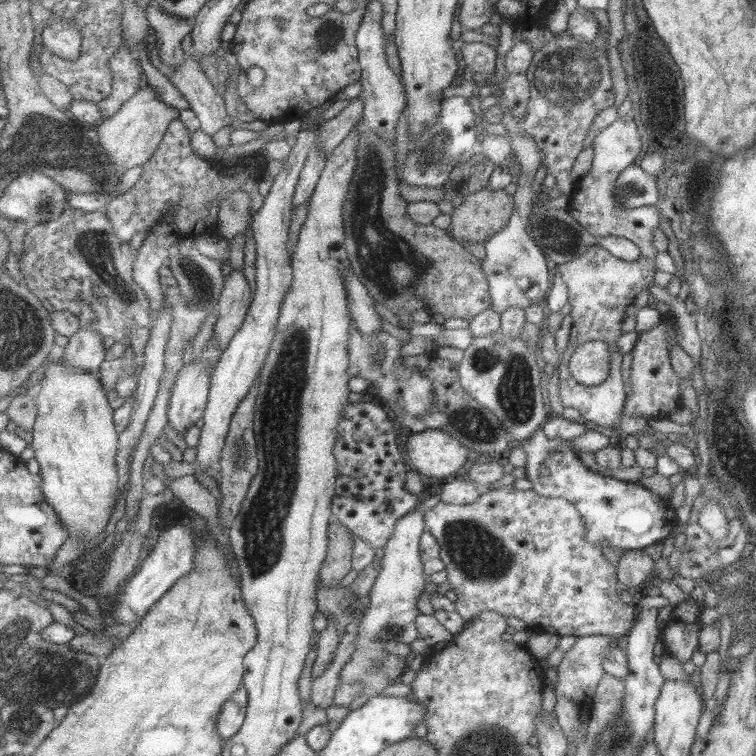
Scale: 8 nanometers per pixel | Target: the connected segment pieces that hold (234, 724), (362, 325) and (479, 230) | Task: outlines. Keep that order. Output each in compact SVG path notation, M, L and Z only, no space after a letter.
M243 686L235 694L235 697L228 701L227 706L224 707L221 719L219 720L219 729L226 740L235 737L245 725L249 713L249 704L249 690Z
M353 268L347 270L347 281L351 298L353 318L357 320L359 331L362 334L375 334L384 332L382 314L376 308L375 298L370 294L369 288L362 282Z
M486 187L474 194L470 194L452 214L452 226L455 232L454 238L463 241L475 240L478 243L486 242L490 237L504 229L515 211L515 199L505 189L494 190Z

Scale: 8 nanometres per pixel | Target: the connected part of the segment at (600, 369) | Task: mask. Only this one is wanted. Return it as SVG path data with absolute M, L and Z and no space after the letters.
M588 341L573 352L569 362L573 377L585 387L599 386L611 371L611 354L604 341Z

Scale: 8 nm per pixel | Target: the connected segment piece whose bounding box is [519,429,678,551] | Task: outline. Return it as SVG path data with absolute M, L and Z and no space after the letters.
M542 429L538 430L532 438L519 443L527 456L526 474L533 482L531 488L536 494L558 498L562 497L571 502L582 515L584 526L586 526L586 535L584 540L599 547L599 543L606 542L609 547L612 546L616 551L622 549L643 549L647 550L650 544L657 544L668 539L672 530L678 526L676 518L676 503L654 494L652 491L633 483L632 481L620 481L614 477L598 475L582 464L579 454L574 451L571 442L557 438L548 439Z

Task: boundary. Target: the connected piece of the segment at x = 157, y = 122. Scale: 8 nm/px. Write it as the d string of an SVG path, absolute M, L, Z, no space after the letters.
M155 86L140 89L131 101L128 101L118 114L99 123L99 133L107 153L115 166L132 170L144 166L164 142L171 122L181 118L181 109L166 104L157 94Z

